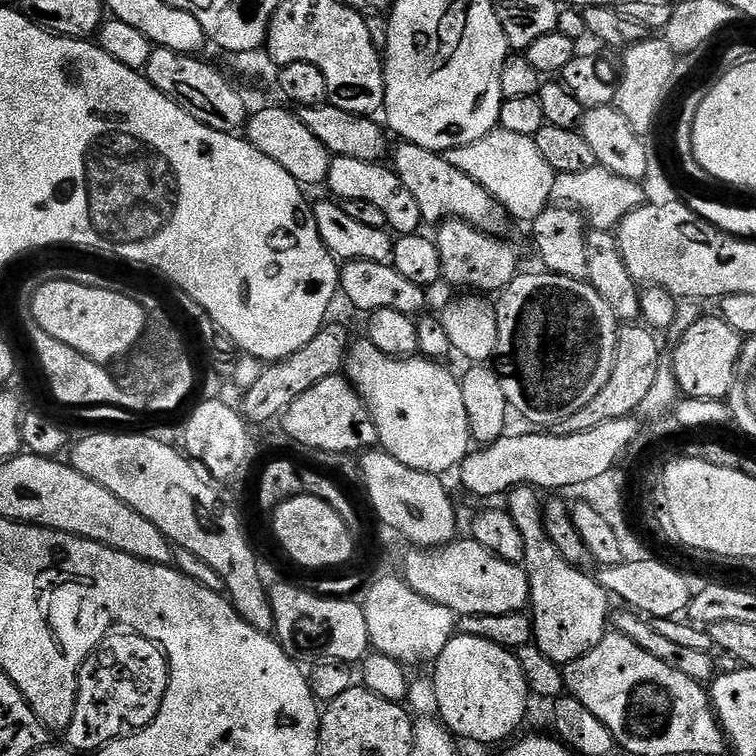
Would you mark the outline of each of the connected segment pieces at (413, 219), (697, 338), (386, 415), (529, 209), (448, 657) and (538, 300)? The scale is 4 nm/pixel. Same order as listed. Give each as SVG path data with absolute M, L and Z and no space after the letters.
M332 156L326 188L337 196L333 196L337 201L371 202L372 205L378 206L378 210L382 210L382 214L386 214L388 228L393 233L414 236L421 231L424 224L422 210L418 210L418 202L411 196L410 190L406 190L406 186L402 186L402 178L398 178L398 174L383 163L371 164L362 162L358 158Z
M701 315L679 339L675 341L676 353L670 357L673 374L679 391L687 398L724 400L736 377L736 367L744 340L719 315Z
M366 338L353 343L348 350L346 375L352 381L356 393L364 399L364 405L372 416L374 426L378 430L378 444L383 451L389 452L402 466L410 466L419 472L445 474L459 469L460 463L468 457L472 435L468 429L466 406L462 403L460 380L443 363L435 359L427 359L417 354L407 358L387 356L378 350Z
M497 126L486 138L470 142L470 146L458 146L447 154L450 166L462 170L466 178L474 178L478 186L485 188L496 199L509 217L531 222L553 203L552 191L556 171L542 158L535 139L526 134L510 134L510 130Z
M456 634L448 641L442 654L435 660L430 679L438 694L438 716L444 727L461 741L473 740L476 744L496 744L507 736L515 737L524 715L528 712L530 693L522 666L518 666L515 651L498 646L486 638Z
M547 270L541 271L541 276L535 276L534 273L517 274L512 279L511 284L499 293L500 302L495 305L497 322L498 322L498 342L496 355L494 357L494 367L496 373L500 375L502 382L502 390L508 399L508 407L513 413L516 412L520 416L525 416L532 426L555 426L560 421L570 418L570 414L578 414L578 410L582 410L582 406L586 406L590 402L590 398L594 398L594 394L598 394L598 390L602 390L602 386L606 386L606 382L610 378L610 374L614 370L614 358L616 357L616 343L618 342L618 321L614 310L610 310L610 306L606 306L606 298L602 298L602 294L598 294L598 290L594 290L592 285L574 278L566 278L565 276L557 276Z

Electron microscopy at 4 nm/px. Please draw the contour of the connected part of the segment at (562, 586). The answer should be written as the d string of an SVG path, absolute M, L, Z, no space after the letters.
M514 488L507 495L506 511L518 525L525 547L523 569L530 582L530 615L533 639L545 656L561 666L582 658L610 628L610 597L595 575L587 576L583 567L562 558L545 530L544 504L535 489Z

